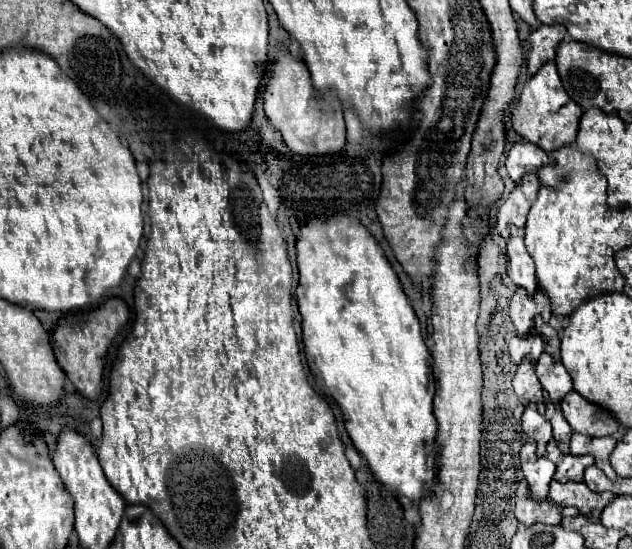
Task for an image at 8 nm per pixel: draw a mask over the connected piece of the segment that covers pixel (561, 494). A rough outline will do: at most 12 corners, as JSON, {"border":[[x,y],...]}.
{"border":[[550,482],[548,500],[588,516],[598,494],[584,482]]}

